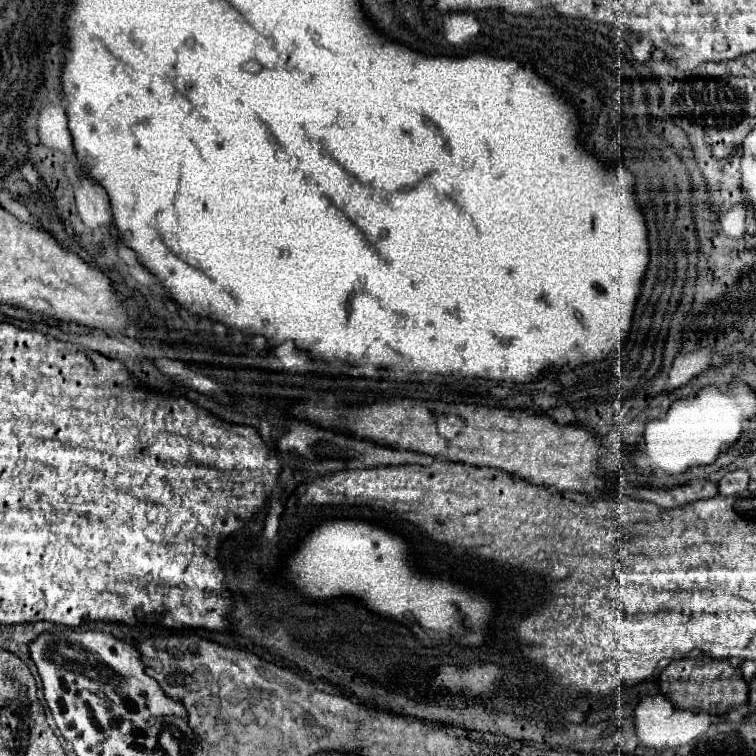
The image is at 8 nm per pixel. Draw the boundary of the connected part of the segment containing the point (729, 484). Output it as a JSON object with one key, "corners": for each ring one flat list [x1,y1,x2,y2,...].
{"corners":[[742,469,726,473,718,483,720,485,720,495,724,495,724,497,738,495,748,487,748,483,750,483,750,475,746,471,742,471]]}

